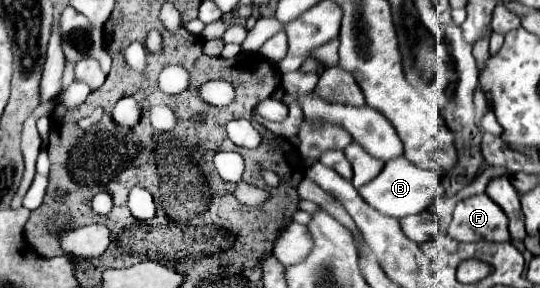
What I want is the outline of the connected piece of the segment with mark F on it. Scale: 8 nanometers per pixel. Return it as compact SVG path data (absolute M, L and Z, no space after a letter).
M477 194L461 200L455 206L453 220L449 224L449 236L457 242L509 242L507 216L499 206L487 196Z

